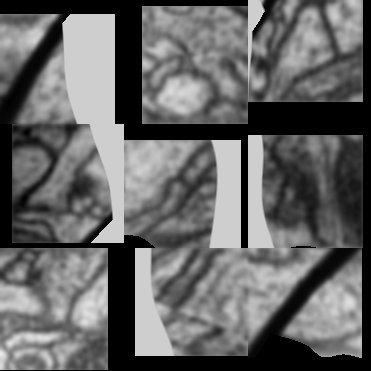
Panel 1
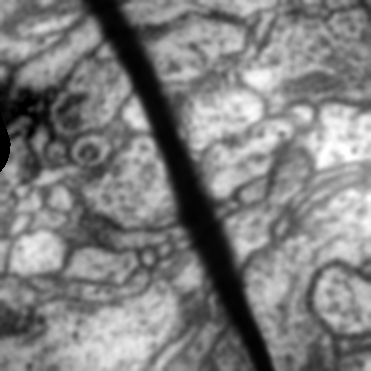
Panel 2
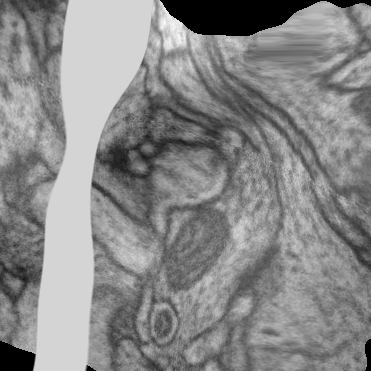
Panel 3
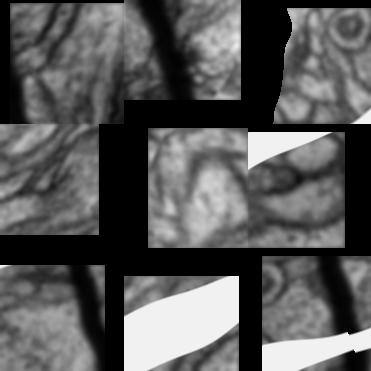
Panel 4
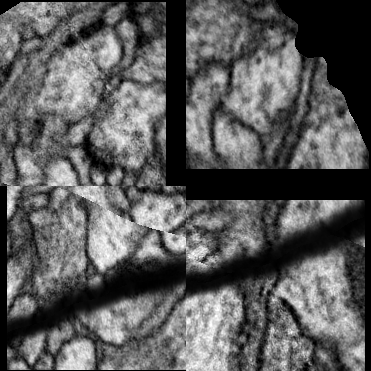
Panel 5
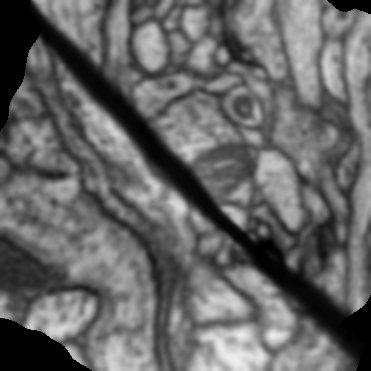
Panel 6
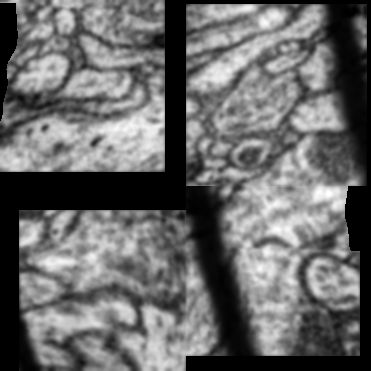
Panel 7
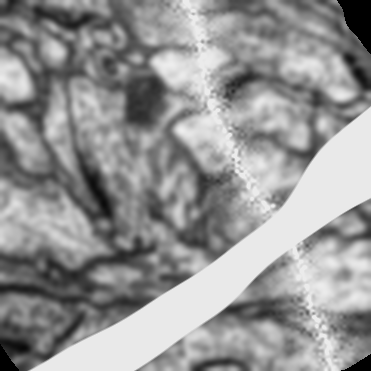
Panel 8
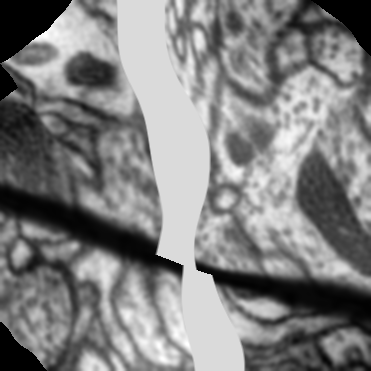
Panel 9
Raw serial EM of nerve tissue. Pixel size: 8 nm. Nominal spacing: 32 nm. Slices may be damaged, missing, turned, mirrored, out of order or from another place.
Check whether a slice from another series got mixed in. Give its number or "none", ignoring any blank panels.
9

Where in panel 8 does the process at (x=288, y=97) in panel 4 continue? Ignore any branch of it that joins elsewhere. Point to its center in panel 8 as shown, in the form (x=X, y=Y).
(x=19, y=23)

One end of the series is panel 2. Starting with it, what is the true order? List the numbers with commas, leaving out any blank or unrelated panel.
2, 7, 8, 5, 6, 4, 3, 1

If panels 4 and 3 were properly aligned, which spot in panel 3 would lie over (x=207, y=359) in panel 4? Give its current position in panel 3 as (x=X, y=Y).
(x=258, y=93)

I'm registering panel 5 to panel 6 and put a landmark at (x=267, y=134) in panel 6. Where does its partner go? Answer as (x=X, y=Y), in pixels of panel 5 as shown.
(x=84, y=274)

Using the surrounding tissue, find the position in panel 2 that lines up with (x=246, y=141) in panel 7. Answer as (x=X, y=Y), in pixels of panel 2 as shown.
(x=82, y=138)

